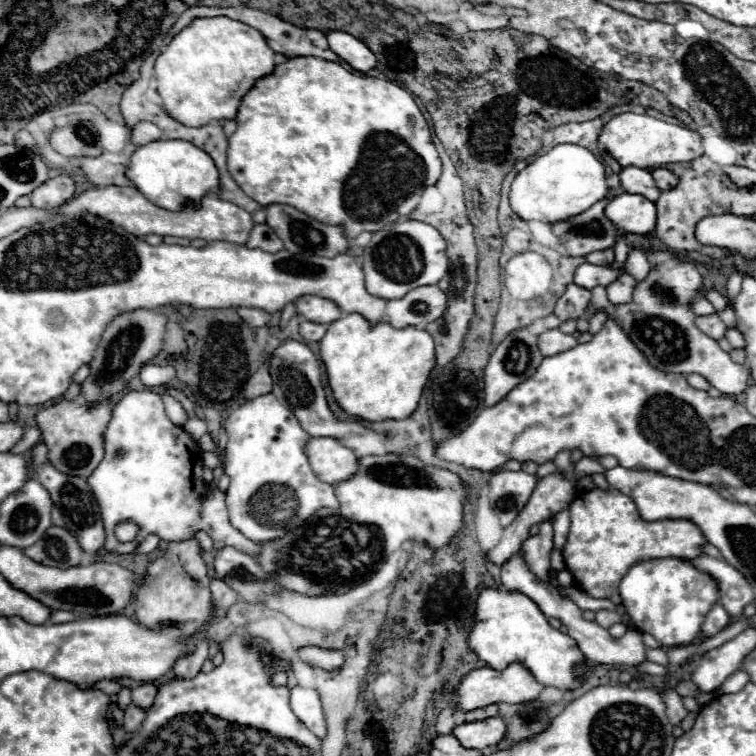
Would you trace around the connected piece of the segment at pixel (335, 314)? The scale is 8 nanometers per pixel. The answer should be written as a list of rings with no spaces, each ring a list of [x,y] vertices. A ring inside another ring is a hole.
[[[314,295],[300,297],[296,301],[296,309],[308,321],[324,323],[324,325],[330,325],[330,323],[334,323],[334,321],[338,321],[342,317],[342,311],[338,309],[338,305],[334,305],[334,301],[322,299],[322,297],[314,297]]]

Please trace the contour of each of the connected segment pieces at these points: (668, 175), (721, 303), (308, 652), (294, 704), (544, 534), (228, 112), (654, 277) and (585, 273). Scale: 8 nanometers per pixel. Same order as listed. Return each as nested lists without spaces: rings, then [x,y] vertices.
[[[654,169],[652,177],[654,177],[658,189],[662,189],[662,191],[674,189],[678,185],[678,177],[672,171],[668,171],[668,169]]]
[[[714,289],[704,291],[704,297],[714,305],[714,309],[716,309],[716,311],[722,311],[722,309],[728,305],[728,301],[726,301],[718,291],[714,291]]]
[[[304,647],[298,651],[298,655],[302,661],[306,661],[314,667],[322,667],[322,669],[336,669],[344,661],[342,651],[326,651],[320,647]]]
[[[292,687],[290,695],[290,707],[294,715],[320,739],[326,735],[326,723],[324,723],[324,713],[320,705],[320,697],[314,689],[308,687]]]
[[[544,521],[538,535],[528,537],[522,547],[522,559],[526,561],[528,569],[542,581],[550,579],[550,555],[552,555],[552,523]]]
[[[206,17],[192,21],[186,29],[182,29],[170,45],[166,45],[156,59],[154,71],[158,81],[158,93],[166,105],[166,111],[184,125],[206,125],[210,121],[226,121],[238,115],[238,105],[242,97],[252,89],[252,85],[272,73],[276,67],[276,53],[266,45],[266,39],[258,29],[228,19],[228,17]]]
[[[650,251],[650,275],[634,289],[632,303],[616,305],[614,317],[622,323],[626,333],[648,357],[648,361],[670,373],[700,373],[724,395],[740,395],[748,387],[748,371],[744,365],[734,363],[718,343],[706,337],[696,325],[696,315],[690,311],[692,297],[702,289],[702,275],[694,263],[680,263],[668,251]]]
[[[584,263],[578,267],[576,275],[574,275],[574,283],[580,285],[580,287],[586,287],[586,289],[594,289],[596,285],[602,285],[602,287],[608,287],[610,283],[614,283],[620,275],[624,273],[624,267],[598,267],[598,265],[590,265],[590,263]]]

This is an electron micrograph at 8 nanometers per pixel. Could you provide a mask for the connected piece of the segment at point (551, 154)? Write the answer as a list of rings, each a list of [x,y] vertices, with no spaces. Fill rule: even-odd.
[[[556,145],[548,153],[538,155],[512,181],[510,207],[524,221],[558,223],[584,213],[606,197],[608,185],[604,165],[580,145]]]

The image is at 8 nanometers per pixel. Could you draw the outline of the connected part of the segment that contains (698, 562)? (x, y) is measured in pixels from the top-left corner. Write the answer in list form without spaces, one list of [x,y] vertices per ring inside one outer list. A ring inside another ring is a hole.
[[[704,553],[698,559],[694,559],[692,563],[698,569],[710,573],[714,579],[718,579],[720,603],[724,605],[724,609],[732,617],[742,615],[742,609],[748,603],[752,603],[752,599],[754,599],[754,591],[750,587],[750,583],[742,577],[742,573],[738,573],[738,569],[734,569],[724,559],[712,559],[712,557],[704,555]]]

